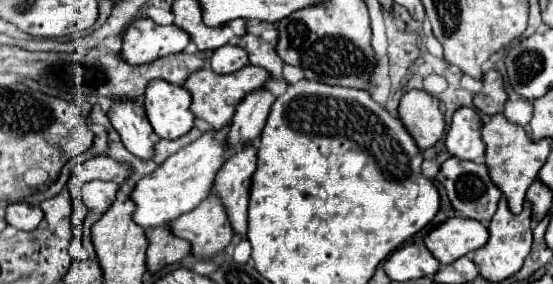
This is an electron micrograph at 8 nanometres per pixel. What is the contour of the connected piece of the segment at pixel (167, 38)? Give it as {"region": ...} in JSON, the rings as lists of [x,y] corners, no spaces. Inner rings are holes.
{"region":[[[137,18],[123,34],[121,58],[129,64],[145,64],[177,54],[189,44],[189,36],[177,26],[159,26],[149,18]]]}

